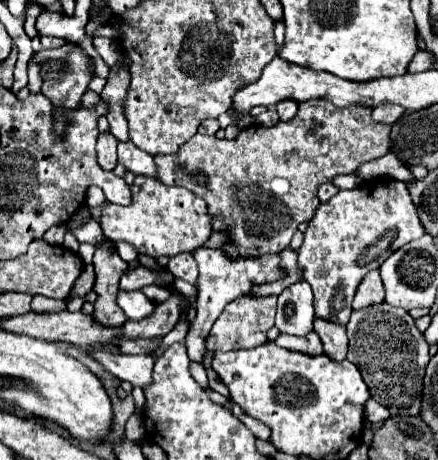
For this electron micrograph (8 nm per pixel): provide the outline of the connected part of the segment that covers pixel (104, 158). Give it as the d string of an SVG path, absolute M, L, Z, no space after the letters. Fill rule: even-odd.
M112 137L98 141L98 165L106 171L116 167L116 141Z

